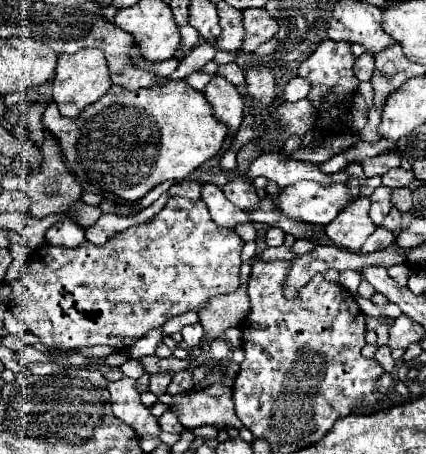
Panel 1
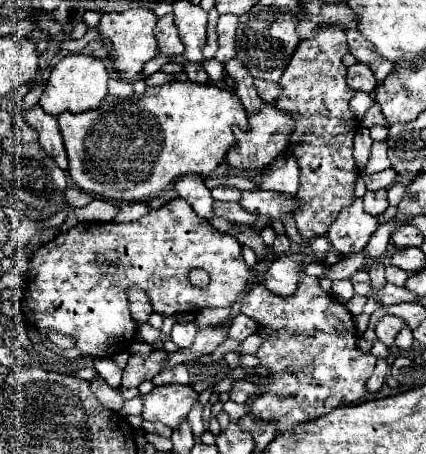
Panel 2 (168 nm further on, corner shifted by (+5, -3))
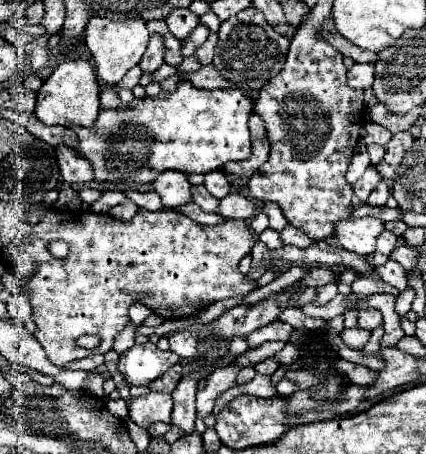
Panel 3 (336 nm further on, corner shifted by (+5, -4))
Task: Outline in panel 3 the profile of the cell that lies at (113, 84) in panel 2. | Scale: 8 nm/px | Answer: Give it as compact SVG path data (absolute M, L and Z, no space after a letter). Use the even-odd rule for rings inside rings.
M103 89L101 91L101 97L99 97L99 105L101 109L115 109L119 107L119 95L117 93L109 93L109 89Z

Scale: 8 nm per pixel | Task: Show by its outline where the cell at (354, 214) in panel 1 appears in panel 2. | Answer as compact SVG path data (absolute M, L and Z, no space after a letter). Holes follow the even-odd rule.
M357 198L349 208L341 210L337 220L329 228L327 238L329 238L331 246L339 254L345 256L345 254L359 252L361 248L365 248L369 238L377 230L377 226L379 226L377 218L369 216L363 210L363 200Z

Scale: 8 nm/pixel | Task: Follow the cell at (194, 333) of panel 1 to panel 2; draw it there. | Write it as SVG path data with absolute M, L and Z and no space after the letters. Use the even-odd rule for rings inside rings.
M175 324L173 332L171 332L171 340L179 346L179 348L189 348L193 344L193 336L197 334L195 324Z

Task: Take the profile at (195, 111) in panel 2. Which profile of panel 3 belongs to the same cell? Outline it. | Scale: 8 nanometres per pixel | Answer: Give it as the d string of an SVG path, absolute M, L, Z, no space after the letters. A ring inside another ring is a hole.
M181 83L177 87L177 91L173 93L159 93L159 97L143 97L143 99L133 99L133 103L129 107L117 107L117 109L103 109L97 117L97 121L93 123L93 127L79 127L79 125L71 125L69 129L77 133L77 139L79 139L79 147L77 151L93 165L93 171L95 171L95 181L101 183L101 185L109 185L113 189L135 189L139 185L149 185L153 181L153 177L157 177L157 173L163 173L163 171L181 171L181 173L209 173L213 169L219 169L223 163L227 161L243 161L247 157L251 157L251 139L249 139L249 127L247 127L247 121L249 121L249 115L253 113L253 99L247 97L241 89L197 89L189 83Z

